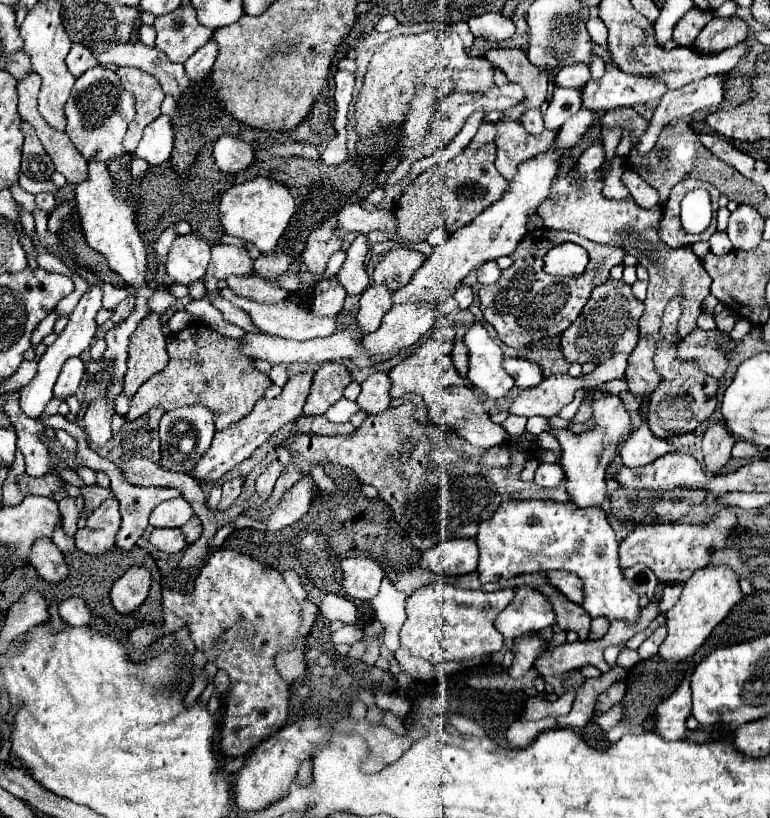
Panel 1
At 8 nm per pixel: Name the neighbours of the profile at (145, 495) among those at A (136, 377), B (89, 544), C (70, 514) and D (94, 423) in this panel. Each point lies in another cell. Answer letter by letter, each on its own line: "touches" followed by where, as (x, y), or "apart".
A: apart
B: touches (120, 518)
C: apart
D: touches (87, 437)

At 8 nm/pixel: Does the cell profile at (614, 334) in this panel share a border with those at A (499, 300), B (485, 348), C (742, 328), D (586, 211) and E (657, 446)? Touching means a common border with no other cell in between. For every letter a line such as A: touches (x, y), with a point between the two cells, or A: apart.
A: touches (583, 306)
B: apart
C: apart
D: touches (638, 327)
E: apart

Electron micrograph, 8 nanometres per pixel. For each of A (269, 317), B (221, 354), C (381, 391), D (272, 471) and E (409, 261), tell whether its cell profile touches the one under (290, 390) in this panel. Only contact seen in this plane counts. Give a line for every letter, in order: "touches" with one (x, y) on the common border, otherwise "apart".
A: apart
B: touches (241, 418)
C: apart
D: apart
E: apart

